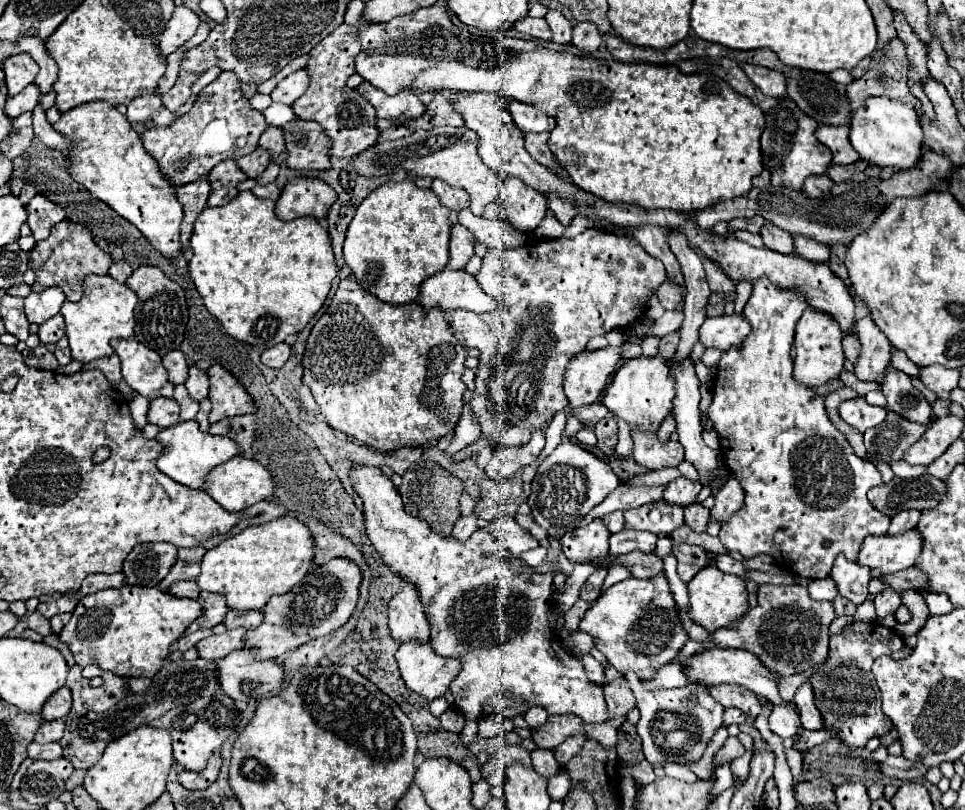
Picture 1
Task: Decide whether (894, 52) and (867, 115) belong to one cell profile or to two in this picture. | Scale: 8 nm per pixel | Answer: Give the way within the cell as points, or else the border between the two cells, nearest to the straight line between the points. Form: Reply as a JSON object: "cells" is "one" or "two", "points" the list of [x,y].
{"cells":"two","points":[[851,111],[862,107],[866,98],[870,96],[888,96],[888,98],[902,100],[902,102],[910,103],[911,107],[918,111]]}

